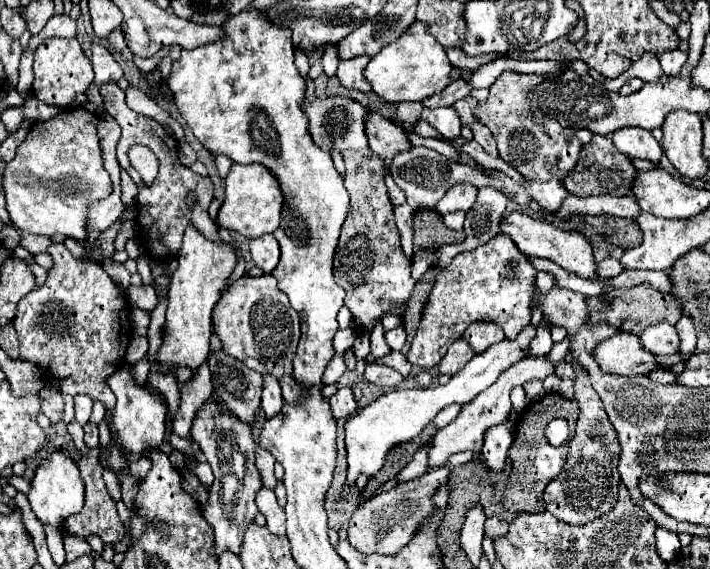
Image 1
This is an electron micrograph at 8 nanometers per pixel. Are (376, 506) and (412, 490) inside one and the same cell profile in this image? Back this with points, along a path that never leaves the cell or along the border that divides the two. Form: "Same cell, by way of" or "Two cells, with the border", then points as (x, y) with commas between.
Same cell, by way of (395, 496)

